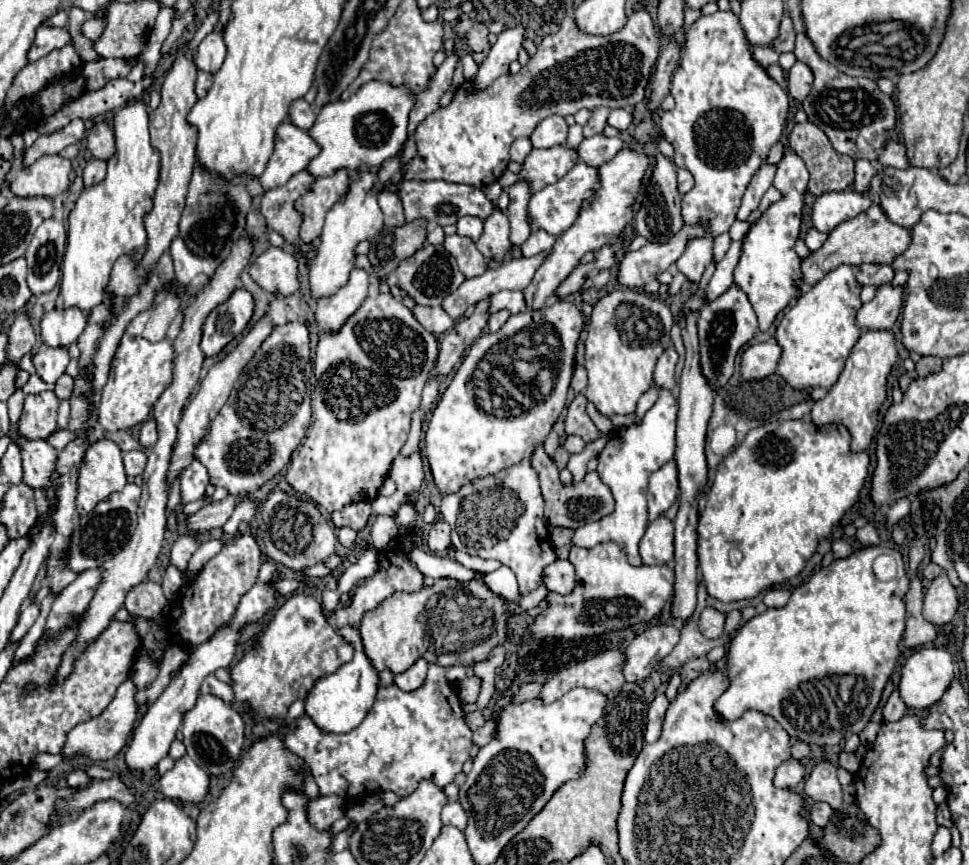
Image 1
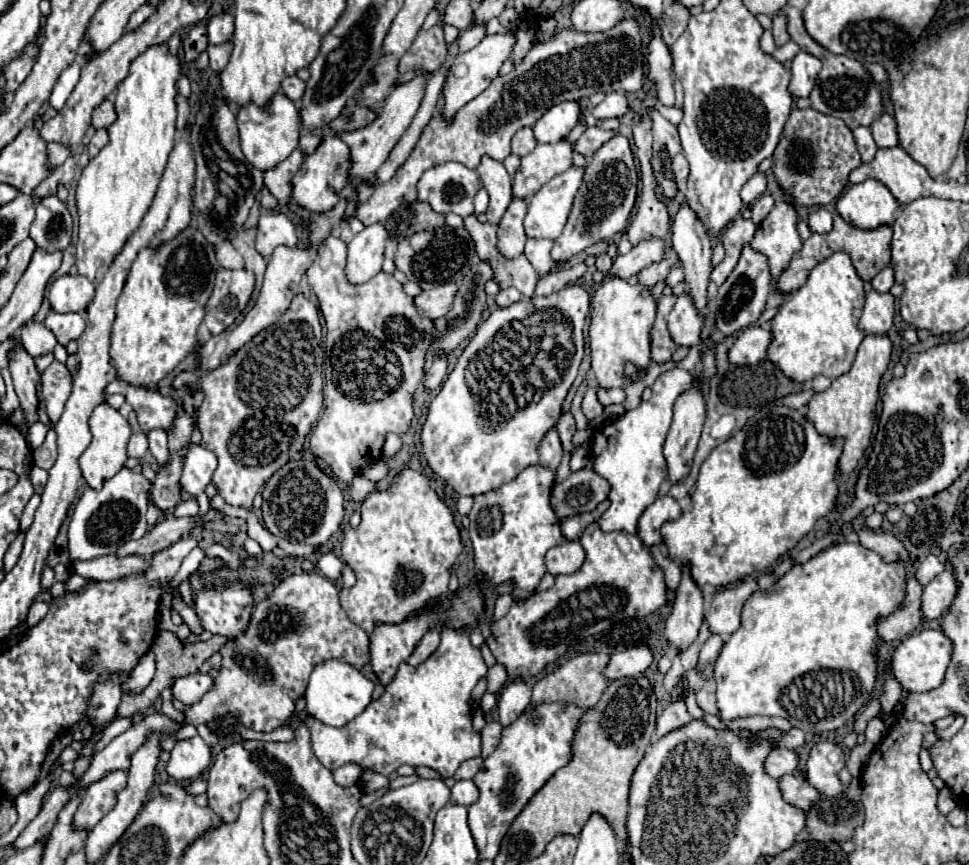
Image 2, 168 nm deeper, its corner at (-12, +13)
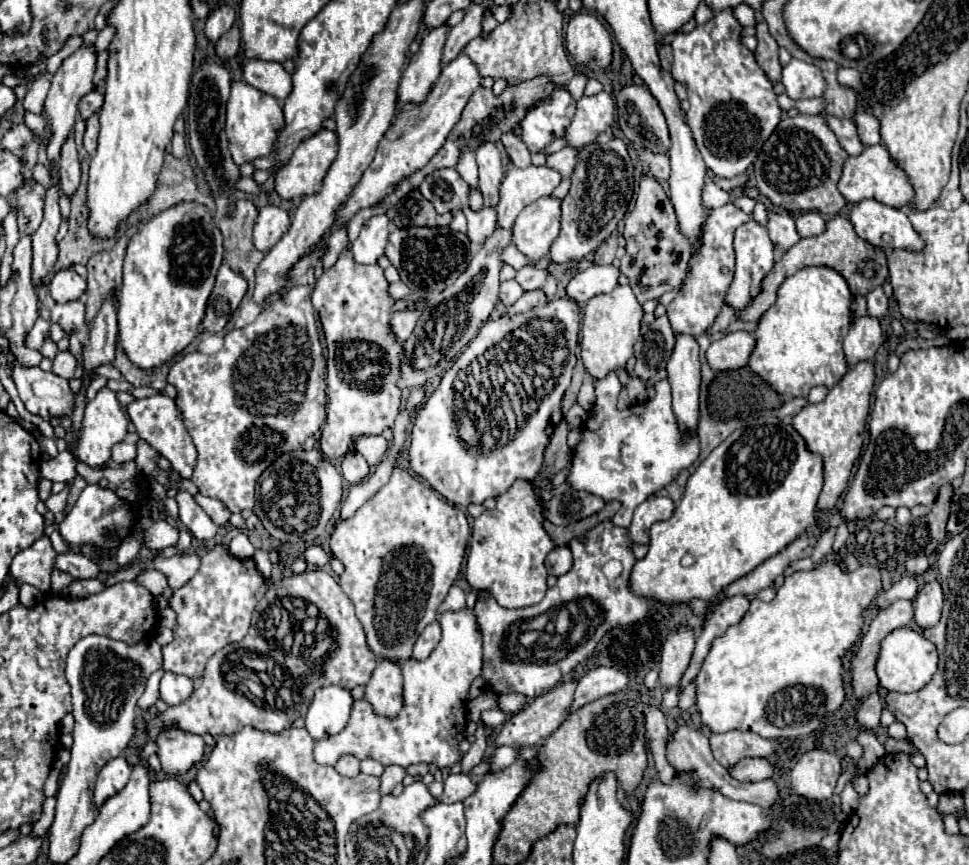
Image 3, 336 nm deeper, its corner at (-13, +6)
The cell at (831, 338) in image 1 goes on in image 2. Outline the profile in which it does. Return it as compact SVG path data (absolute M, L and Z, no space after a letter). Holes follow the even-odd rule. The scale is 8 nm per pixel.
M833 253L825 261L821 261L809 275L807 283L797 289L795 295L779 307L773 323L773 341L769 345L769 359L791 379L805 383L817 375L825 375L829 379L837 379L851 369L857 347L861 345L865 333L859 329L859 319L865 307L865 289L861 277L857 277L857 269L853 269L851 257L847 253Z

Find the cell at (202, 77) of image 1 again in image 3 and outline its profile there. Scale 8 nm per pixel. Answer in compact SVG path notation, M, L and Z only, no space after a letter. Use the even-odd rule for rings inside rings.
M234 24L234 26L230 28L230 32L226 32L226 34L218 40L218 44L216 44L216 54L218 54L222 60L228 60L228 58L232 58L232 56L238 52L238 48L240 48L240 28L238 28L238 24Z

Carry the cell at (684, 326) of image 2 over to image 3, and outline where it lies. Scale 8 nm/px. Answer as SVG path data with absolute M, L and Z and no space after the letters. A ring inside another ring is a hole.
M732 202L724 204L722 208L706 212L706 220L702 224L700 248L696 248L692 252L688 272L684 276L680 292L668 304L668 318L670 318L674 332L690 334L690 336L698 338L702 332L706 332L714 324L714 320L724 304L724 296L728 292L730 280L734 276L734 248L732 248L734 230L748 220L750 220L750 216L744 214L740 208L736 208ZM722 268L726 268L728 274L722 274Z

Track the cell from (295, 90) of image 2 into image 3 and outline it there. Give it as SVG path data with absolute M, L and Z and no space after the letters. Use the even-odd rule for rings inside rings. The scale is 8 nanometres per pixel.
M252 58L242 66L242 74L250 86L274 96L276 100L284 100L292 92L292 78L280 62Z

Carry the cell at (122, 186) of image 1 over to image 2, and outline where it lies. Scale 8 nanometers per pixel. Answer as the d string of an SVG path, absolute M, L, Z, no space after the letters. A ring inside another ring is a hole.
M155 45L133 61L129 75L117 87L117 121L107 129L111 141L89 161L77 183L79 241L75 267L77 273L89 277L89 281L95 281L97 269L109 267L117 253L121 253L155 197L175 143L175 79L179 71L179 57L169 55L165 45Z

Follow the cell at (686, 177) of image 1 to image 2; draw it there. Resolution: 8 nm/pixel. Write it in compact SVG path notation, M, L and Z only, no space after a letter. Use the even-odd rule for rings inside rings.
M679 153L675 159L673 159L673 163L671 163L671 169L673 169L673 175L675 175L675 181L687 181L687 177L689 177L689 163L685 161L685 155L683 153Z

